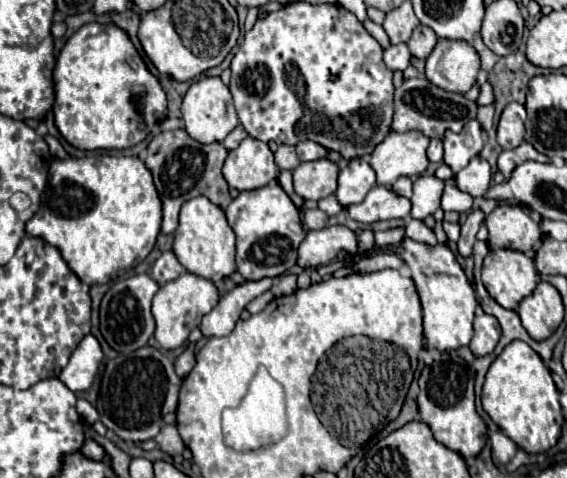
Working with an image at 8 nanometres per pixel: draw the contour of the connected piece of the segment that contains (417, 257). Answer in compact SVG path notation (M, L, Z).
M409 237L403 239L403 247L405 247L403 259L411 269L411 279L417 285L417 293L423 305L423 331L429 347L445 351L445 349L457 349L461 345L469 345L473 337L473 317L475 317L477 297L471 281L457 263L455 253L449 249L449 245L437 243L431 247L411 241Z

